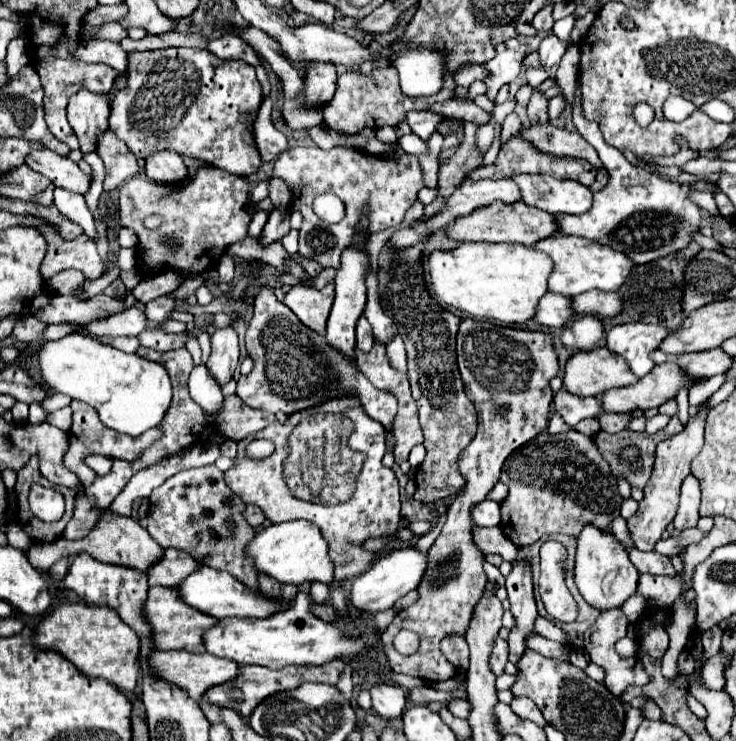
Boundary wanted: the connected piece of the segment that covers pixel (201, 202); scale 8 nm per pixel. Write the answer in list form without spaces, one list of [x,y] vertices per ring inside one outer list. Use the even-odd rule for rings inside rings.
[[[203,165],[197,169],[197,173],[179,185],[163,185],[155,183],[143,177],[131,177],[119,191],[119,225],[129,227],[137,233],[139,247],[137,247],[137,271],[141,279],[155,277],[163,273],[165,269],[175,269],[183,279],[203,275],[217,267],[219,259],[225,255],[229,245],[243,241],[247,237],[247,227],[251,223],[251,215],[247,213],[247,199],[249,199],[249,183],[241,175],[231,175],[227,171],[219,171],[219,167]],[[149,217],[159,217],[161,223],[155,229],[149,229],[145,221]],[[163,237],[177,237],[179,249],[175,253],[169,253],[167,247],[163,247]]]

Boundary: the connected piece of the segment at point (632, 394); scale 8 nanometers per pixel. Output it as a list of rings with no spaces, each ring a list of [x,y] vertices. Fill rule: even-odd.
[[[661,363],[661,365],[655,365],[637,383],[627,385],[627,387],[617,387],[617,389],[611,389],[611,391],[605,391],[599,401],[601,401],[601,409],[607,411],[607,413],[627,413],[627,411],[633,413],[637,409],[647,411],[651,407],[659,407],[667,399],[673,399],[681,387],[691,387],[691,379],[685,379],[681,375],[681,369],[675,363]]]

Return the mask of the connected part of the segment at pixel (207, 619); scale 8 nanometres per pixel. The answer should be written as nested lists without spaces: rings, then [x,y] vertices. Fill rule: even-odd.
[[[149,587],[149,595],[143,605],[143,617],[151,625],[151,645],[157,651],[183,649],[189,653],[205,653],[205,647],[201,647],[201,631],[217,623],[217,619],[213,619],[211,615],[205,615],[197,609],[191,609],[189,605],[183,605],[177,591],[171,587]]]

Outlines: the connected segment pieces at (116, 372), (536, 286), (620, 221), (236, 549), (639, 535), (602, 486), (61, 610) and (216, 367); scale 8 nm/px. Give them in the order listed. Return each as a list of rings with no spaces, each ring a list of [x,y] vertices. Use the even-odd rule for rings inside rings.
[[[65,335],[57,341],[43,341],[37,351],[39,369],[49,389],[95,407],[101,421],[129,437],[139,437],[163,421],[171,403],[171,383],[165,367],[135,353],[123,353],[111,345],[83,335]]]
[[[461,243],[449,251],[435,249],[425,257],[423,265],[437,303],[469,313],[475,320],[496,320],[506,325],[521,325],[533,317],[537,299],[547,293],[547,277],[553,269],[553,261],[547,255],[541,255],[539,251],[517,243]]]
[[[579,87],[575,91],[575,101],[573,101],[573,123],[577,127],[577,133],[589,145],[595,147],[599,159],[603,161],[609,172],[609,185],[603,191],[595,193],[591,211],[581,215],[555,215],[557,233],[577,235],[601,243],[605,247],[611,247],[613,251],[627,255],[633,263],[655,261],[673,251],[679,251],[681,247],[687,247],[687,243],[691,241],[689,235],[699,229],[699,221],[701,221],[699,207],[689,201],[687,191],[689,189],[715,191],[717,187],[703,181],[697,181],[695,185],[679,185],[677,181],[671,181],[667,177],[631,165],[621,151],[609,147],[603,141],[603,135],[595,121],[583,119]]]
[[[215,465],[185,469],[153,489],[149,507],[149,535],[161,547],[173,547],[189,553],[201,565],[227,571],[251,589],[257,589],[257,573],[241,555],[241,547],[249,543],[255,529],[241,517],[243,501],[235,497],[223,481],[223,471]]]
[[[703,403],[699,407],[699,413],[689,419],[689,423],[685,425],[685,429],[681,433],[677,433],[677,435],[673,435],[673,437],[669,437],[657,445],[657,453],[655,453],[657,459],[655,459],[653,475],[645,487],[645,497],[639,503],[637,515],[627,521],[627,527],[633,533],[633,541],[635,541],[635,547],[639,551],[653,551],[663,529],[667,527],[669,521],[673,521],[673,517],[677,513],[679,489],[681,489],[683,479],[691,473],[689,465],[691,465],[693,457],[699,455],[699,451],[703,447],[703,429],[705,429],[707,413],[709,413],[709,407]]]
[[[575,429],[549,435],[549,439],[537,435],[531,443],[517,449],[505,461],[501,481],[509,487],[507,499],[501,503],[501,529],[517,547],[531,545],[551,533],[575,537],[581,523],[593,523],[607,529],[619,517],[623,503],[623,497],[617,491],[617,481],[611,477],[609,463],[599,455],[597,447],[593,447],[593,441]],[[547,463],[551,469],[561,469],[561,479],[539,475],[539,465],[543,467]]]
[[[61,603],[49,611],[35,629],[37,649],[57,651],[71,661],[79,673],[89,679],[107,679],[121,691],[133,691],[139,677],[139,637],[109,607],[91,607],[85,603]]]
[[[233,325],[217,329],[211,337],[211,357],[207,361],[211,375],[219,385],[225,385],[239,367],[239,335]]]

